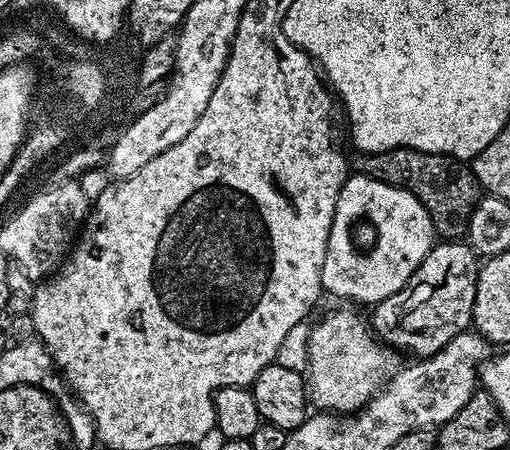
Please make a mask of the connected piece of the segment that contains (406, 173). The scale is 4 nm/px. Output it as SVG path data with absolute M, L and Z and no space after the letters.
M413 148L357 151L355 155L350 160L350 168L355 175L381 180L393 184L395 188L407 188L419 198L422 206L426 206L432 225L441 237L460 238L465 235L472 212L482 199L481 186L465 161L456 160L452 156L436 156L432 152L419 152Z

